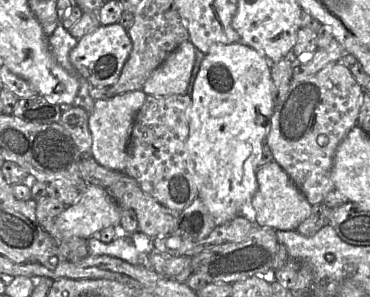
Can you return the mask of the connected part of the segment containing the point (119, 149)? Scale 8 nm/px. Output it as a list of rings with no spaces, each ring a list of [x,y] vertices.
[[[142,91],[116,94],[108,99],[95,100],[93,111],[89,114],[89,129],[92,135],[92,158],[101,166],[124,172],[126,168],[126,148],[135,116],[146,100]]]

